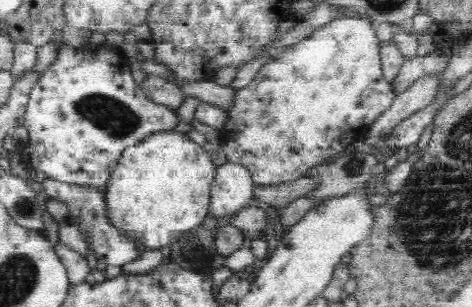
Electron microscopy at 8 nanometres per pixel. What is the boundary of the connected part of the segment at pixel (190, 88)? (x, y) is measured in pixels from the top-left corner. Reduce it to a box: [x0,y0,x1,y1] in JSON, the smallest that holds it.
[179,81,235,110]

